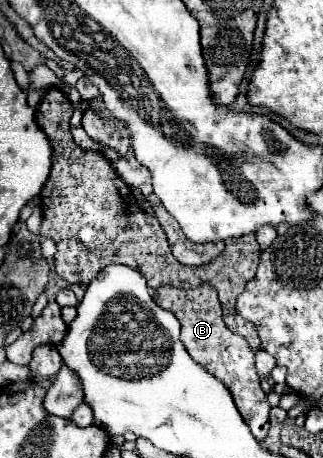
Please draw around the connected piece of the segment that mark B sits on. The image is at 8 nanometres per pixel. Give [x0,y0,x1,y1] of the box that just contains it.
[155,285,271,441]

